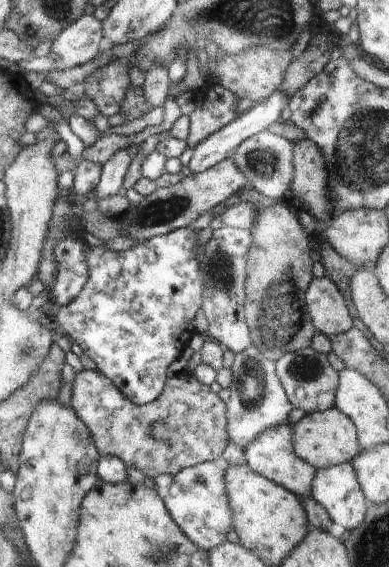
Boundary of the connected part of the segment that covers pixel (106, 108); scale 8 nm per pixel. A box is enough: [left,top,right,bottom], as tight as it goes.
[85,59,130,118]

